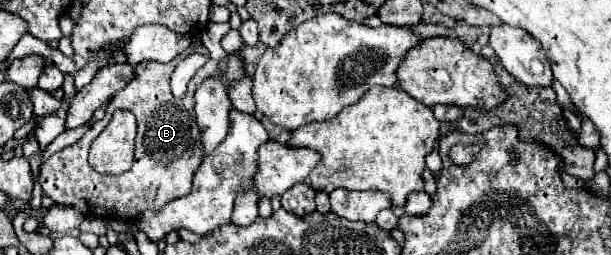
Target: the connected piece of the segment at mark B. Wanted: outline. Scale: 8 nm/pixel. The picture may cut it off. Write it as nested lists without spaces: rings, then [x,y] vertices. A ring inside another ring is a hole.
[[[190,46],[180,56],[176,56],[176,60],[168,64],[156,64],[154,60],[138,64],[136,78],[132,80],[132,84],[124,86],[120,92],[116,92],[116,96],[112,96],[104,118],[94,122],[94,126],[86,132],[86,136],[82,136],[76,144],[52,154],[42,164],[40,186],[44,188],[44,194],[52,198],[54,204],[72,206],[80,210],[84,216],[92,218],[132,220],[144,210],[160,210],[170,200],[176,200],[190,192],[192,176],[202,162],[200,130],[194,114],[194,92],[200,82],[224,72],[224,68],[216,60],[208,58],[208,62],[190,80],[186,96],[182,100],[176,100],[170,92],[170,76],[176,64],[186,56],[194,54],[196,48],[200,54],[208,56],[208,50],[204,46]],[[116,108],[130,110],[136,116],[138,134],[136,134],[136,156],[132,168],[124,174],[112,176],[92,170],[92,166],[88,164],[88,150],[96,138],[96,132],[102,132],[106,128]]]

